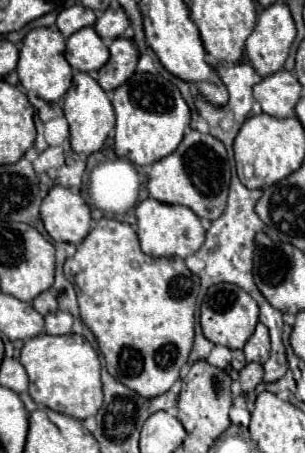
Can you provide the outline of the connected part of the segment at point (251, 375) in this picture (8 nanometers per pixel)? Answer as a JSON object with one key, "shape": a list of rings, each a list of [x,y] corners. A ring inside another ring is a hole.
{"shape":[[[247,364],[241,372],[239,372],[239,382],[241,382],[241,390],[243,392],[253,392],[255,386],[263,380],[263,366],[261,364]]]}

